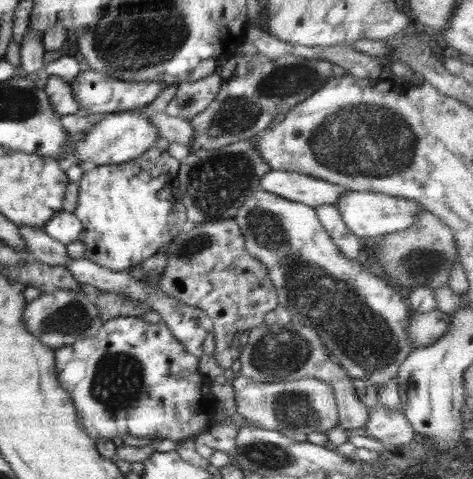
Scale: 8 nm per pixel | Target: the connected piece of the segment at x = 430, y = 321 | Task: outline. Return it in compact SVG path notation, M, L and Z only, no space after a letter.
M438 309L430 312L412 311L407 332L414 349L435 344L448 331L449 314Z

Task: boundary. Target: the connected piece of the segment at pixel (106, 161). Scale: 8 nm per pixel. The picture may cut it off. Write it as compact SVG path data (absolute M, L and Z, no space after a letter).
M142 109L108 113L88 133L84 140L74 144L74 155L78 164L89 161L98 165L120 164L134 160L144 154L150 147L154 147L156 139L160 138L157 127L148 121L145 111Z

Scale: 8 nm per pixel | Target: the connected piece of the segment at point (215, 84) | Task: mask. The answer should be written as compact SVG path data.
M212 73L195 81L186 81L178 84L174 97L165 109L168 116L182 117L189 121L214 100L223 78L217 73Z

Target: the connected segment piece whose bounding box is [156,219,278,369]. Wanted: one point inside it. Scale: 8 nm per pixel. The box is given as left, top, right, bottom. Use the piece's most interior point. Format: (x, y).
(208, 267)

